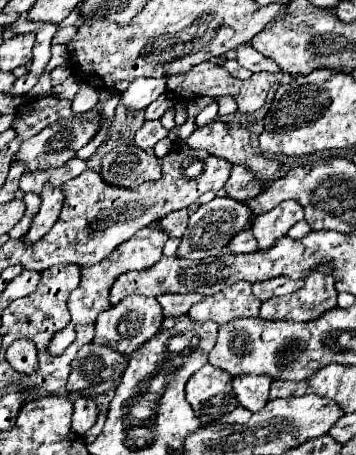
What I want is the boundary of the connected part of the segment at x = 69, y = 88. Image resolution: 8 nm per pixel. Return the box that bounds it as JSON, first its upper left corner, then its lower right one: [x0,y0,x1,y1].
[53,76,79,100]

